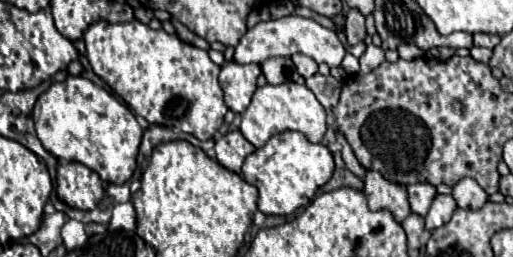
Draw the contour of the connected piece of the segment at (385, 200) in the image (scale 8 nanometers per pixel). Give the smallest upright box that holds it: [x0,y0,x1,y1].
[364,170,410,222]

